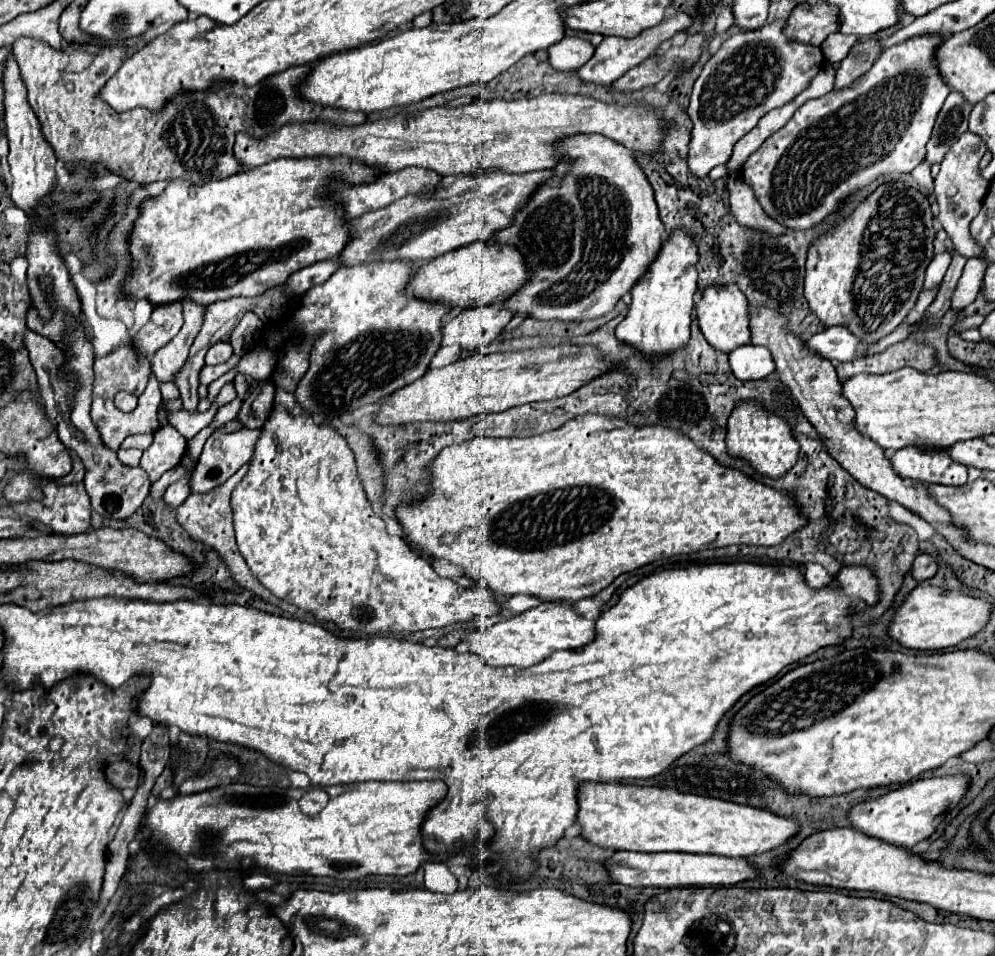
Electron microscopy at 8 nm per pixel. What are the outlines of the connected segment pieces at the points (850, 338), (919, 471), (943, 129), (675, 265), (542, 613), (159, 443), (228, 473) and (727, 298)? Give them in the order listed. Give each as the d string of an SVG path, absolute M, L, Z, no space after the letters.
M843 326L825 328L823 332L805 340L807 350L817 352L819 356L823 356L831 362L853 360L857 356L857 352L855 352L857 344L859 344L859 340L855 340L855 336L851 332L847 332L847 328L843 328Z
M909 446L895 452L891 464L899 476L915 482L945 486L967 484L967 468L953 462L947 454L929 454Z
M951 92L947 96L935 120L935 128L927 144L925 162L941 164L941 160L949 152L949 148L955 144L955 140L959 140L959 136L967 132L969 112L971 112L971 106L957 92Z
M673 232L659 250L659 258L649 268L649 276L639 280L631 290L631 306L623 322L617 326L617 340L643 352L647 358L667 356L689 344L689 314L693 294L697 290L697 244L683 232Z
M541 602L539 606L529 608L509 620L497 622L491 628L477 630L465 640L471 644L471 650L483 656L489 666L527 668L539 664L557 650L573 650L591 642L595 636L593 624L593 620L579 616L571 606L565 606L561 602Z
M171 424L161 426L159 430L155 430L151 446L143 452L141 468L149 474L149 480L155 482L163 472L177 466L185 452L187 438L181 436L177 428L171 428Z
M242 428L240 431L231 432L231 434L213 432L209 436L209 440L205 442L203 454L201 454L195 470L191 472L191 478L189 478L191 494L201 494L201 492L205 494L205 492L211 492L213 488L217 488L219 484L227 482L243 464L247 464L253 458L255 444L257 444L259 436L261 436L261 428L253 430Z
M729 284L727 288L707 288L699 300L699 328L707 342L725 354L733 352L739 346L751 344L749 308L743 292L739 292L735 284Z

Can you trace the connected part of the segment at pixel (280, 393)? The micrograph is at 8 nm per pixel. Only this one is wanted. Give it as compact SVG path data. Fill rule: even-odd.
M277 388L277 392L275 392L275 406L283 406L283 408L287 408L289 412L293 412L293 408L295 408L295 396L291 394L291 392L285 392L285 390L281 390L281 388Z

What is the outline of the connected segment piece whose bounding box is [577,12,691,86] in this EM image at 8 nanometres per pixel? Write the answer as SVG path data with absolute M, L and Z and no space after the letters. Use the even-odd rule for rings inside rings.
M679 12L675 18L671 18L671 20L667 20L667 22L661 22L661 24L657 24L657 26L653 26L653 28L647 28L647 30L643 30L639 36L635 36L635 38L605 36L603 42L595 48L593 58L591 58L587 64L583 64L583 68L577 70L579 80L583 80L583 82L593 82L593 84L603 84L603 86L613 84L613 82L615 82L619 76L623 76L627 70L639 66L643 60L647 60L649 56L653 56L653 54L663 46L665 40L669 40L677 30L687 28L689 22L691 22L691 20L687 20L687 16L683 16L683 12Z

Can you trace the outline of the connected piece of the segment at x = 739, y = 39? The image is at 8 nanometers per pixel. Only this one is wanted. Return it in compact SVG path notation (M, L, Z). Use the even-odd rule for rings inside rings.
M781 20L765 24L759 30L739 32L723 42L723 46L705 64L693 86L691 104L687 108L693 122L687 158L693 176L703 178L711 168L725 164L735 142L753 130L761 116L791 102L821 70L821 48L789 42L783 34L783 26L785 22Z

